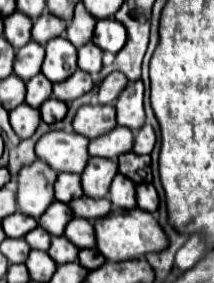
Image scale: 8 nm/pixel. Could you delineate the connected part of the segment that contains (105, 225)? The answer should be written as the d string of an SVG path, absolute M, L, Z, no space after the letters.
M112 208L108 216L96 218L94 220L94 230L96 230L96 248L98 252L112 262L122 262L122 260L132 260L146 256L150 252L160 252L168 246L166 234L156 222L156 218L140 208L132 210L122 210L122 208Z

